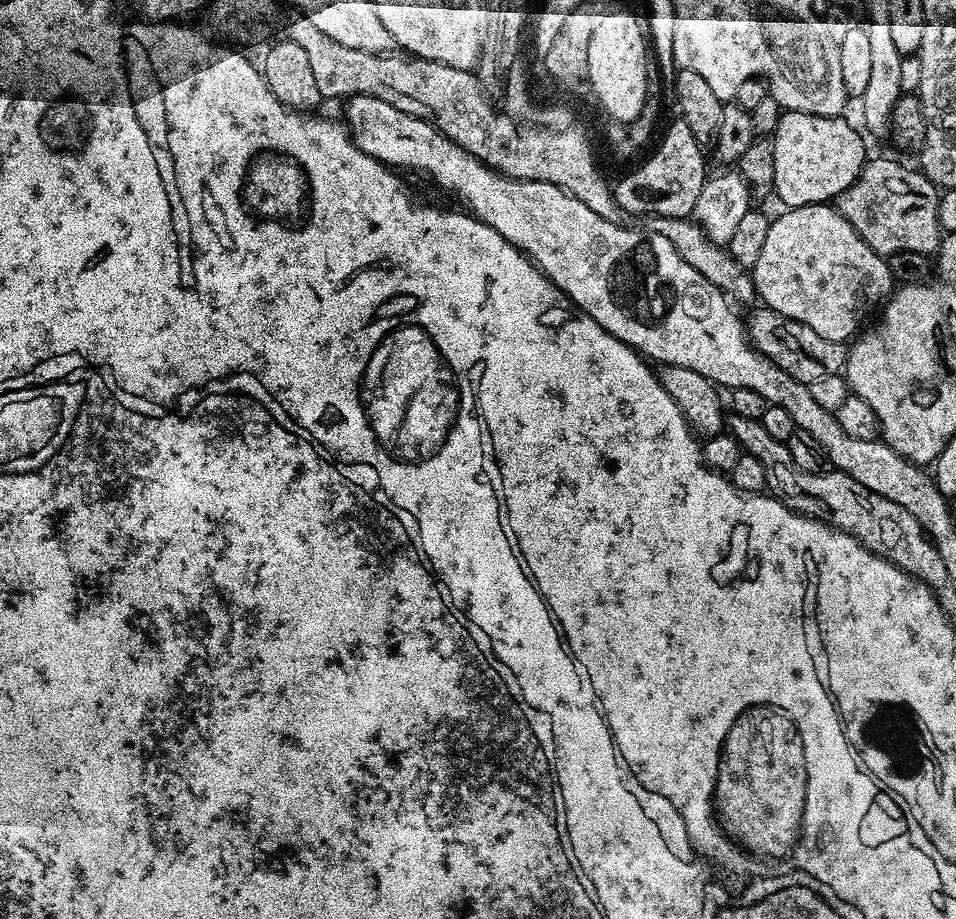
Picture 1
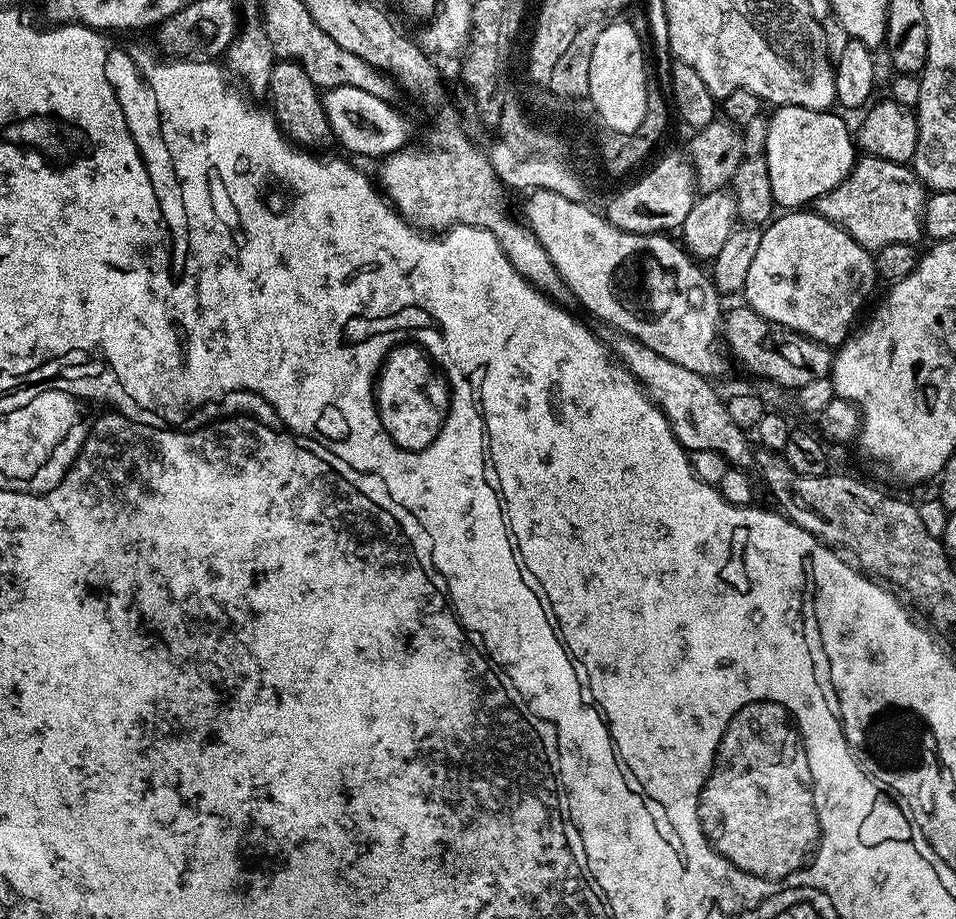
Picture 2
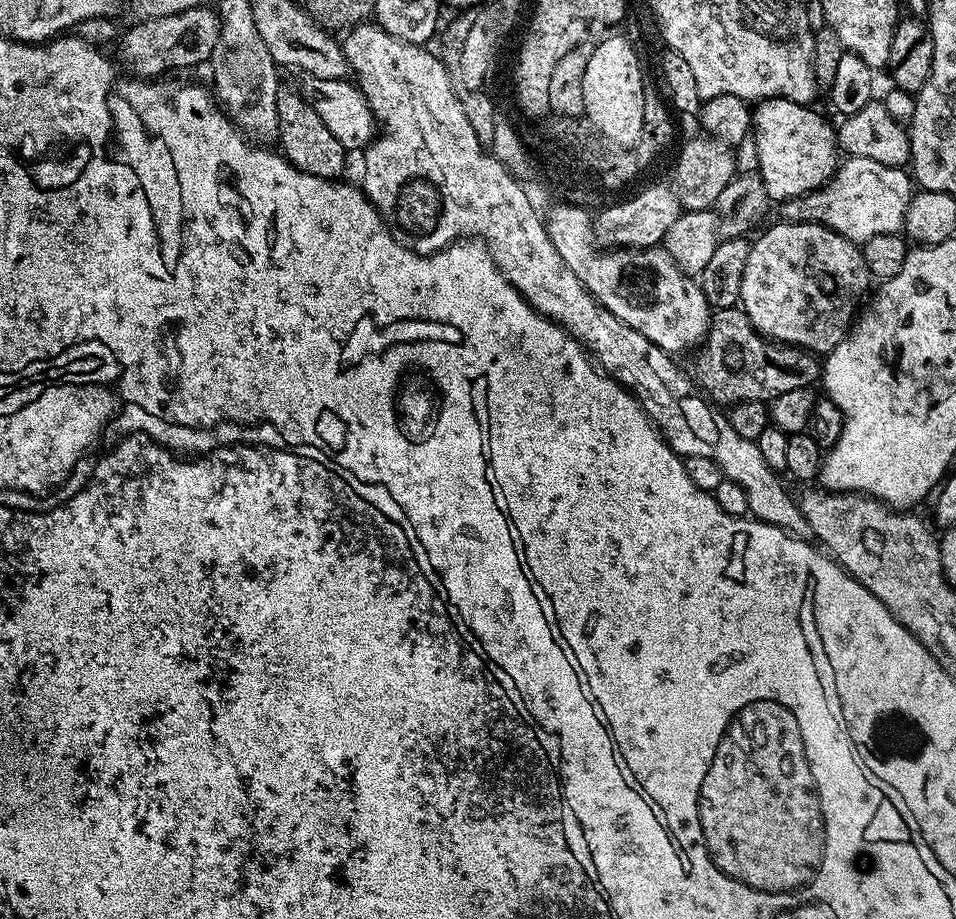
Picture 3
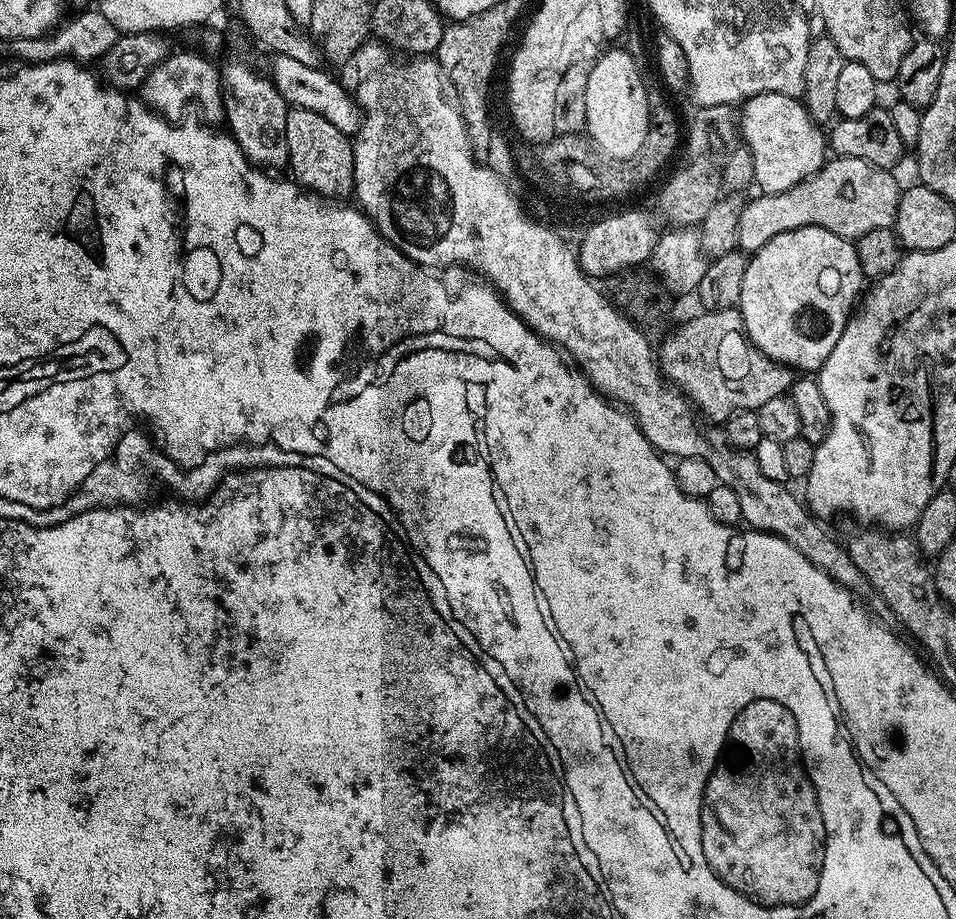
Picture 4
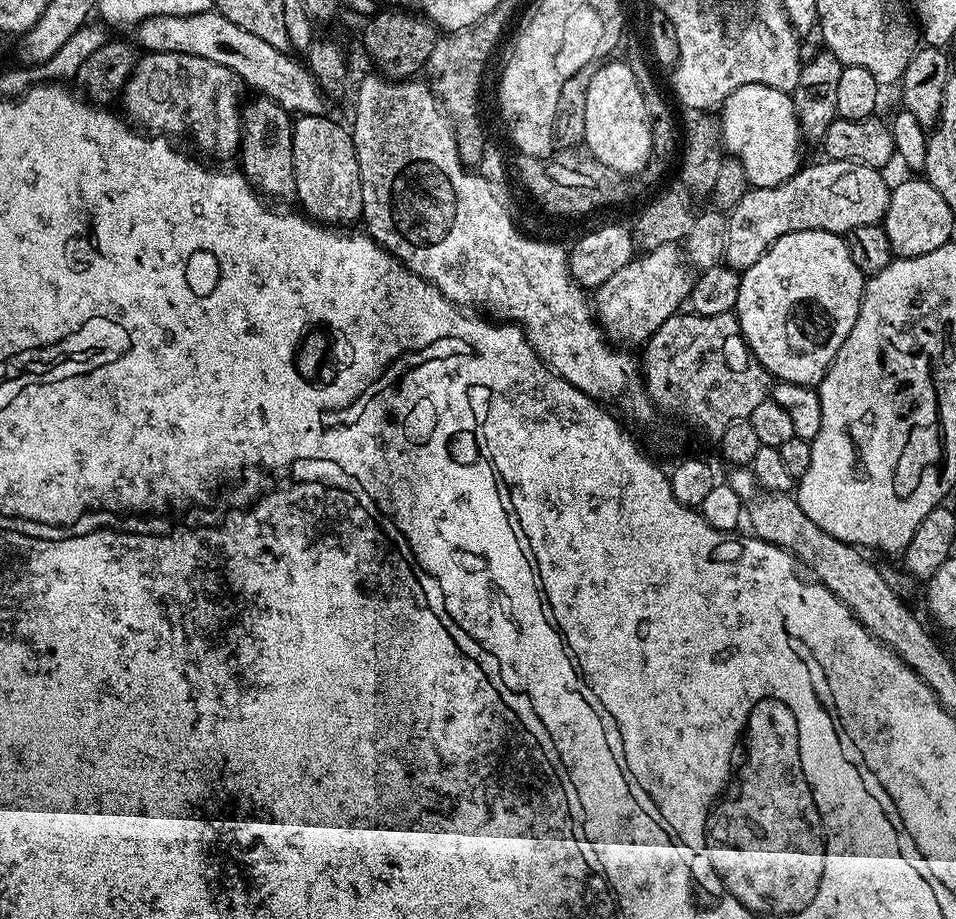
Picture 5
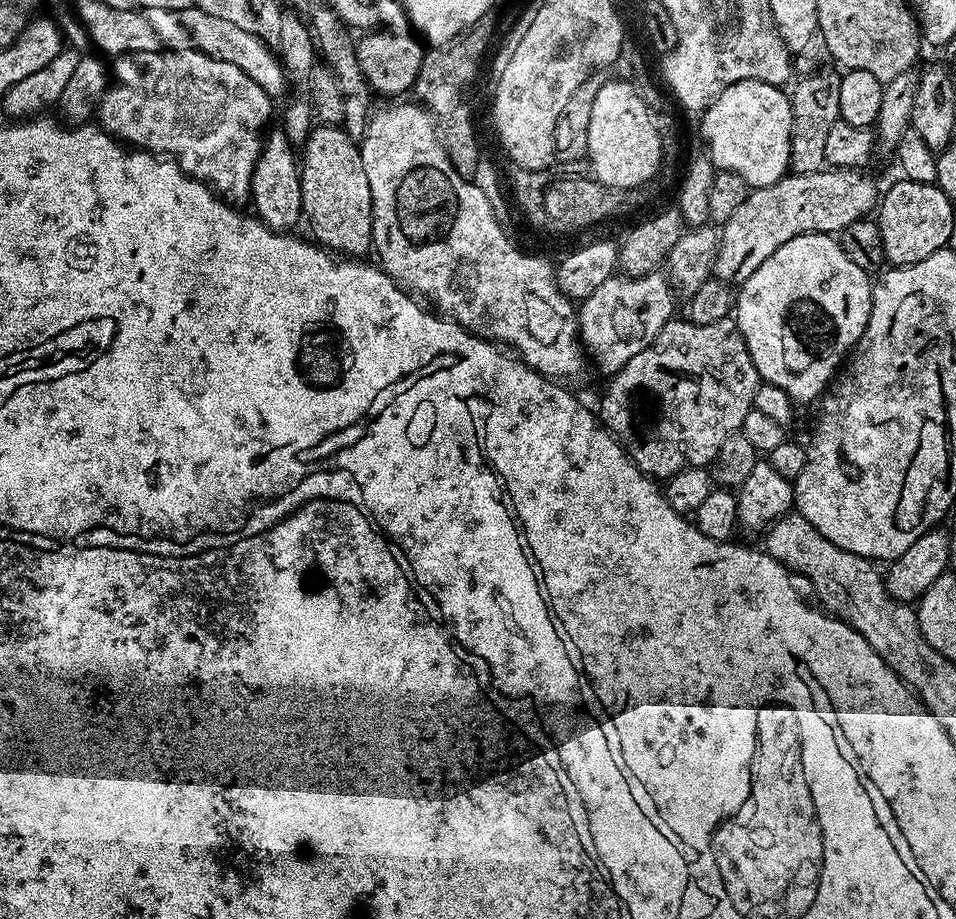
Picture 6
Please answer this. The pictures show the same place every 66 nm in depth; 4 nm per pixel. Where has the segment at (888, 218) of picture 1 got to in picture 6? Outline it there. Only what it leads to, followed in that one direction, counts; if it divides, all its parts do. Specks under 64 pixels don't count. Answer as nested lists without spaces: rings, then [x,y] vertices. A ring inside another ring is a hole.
[[[828,168],[814,174],[785,174],[774,186],[765,188],[753,188],[749,191],[745,201],[742,202],[734,214],[730,215],[719,229],[720,251],[716,253],[716,263],[714,265],[715,279],[723,284],[739,286],[744,283],[778,246],[790,242],[790,238],[810,234],[811,232],[827,232],[829,234],[839,234],[843,228],[850,226],[850,222],[858,222],[869,215],[868,212],[877,207],[878,188],[868,177],[869,173],[855,168]]]

